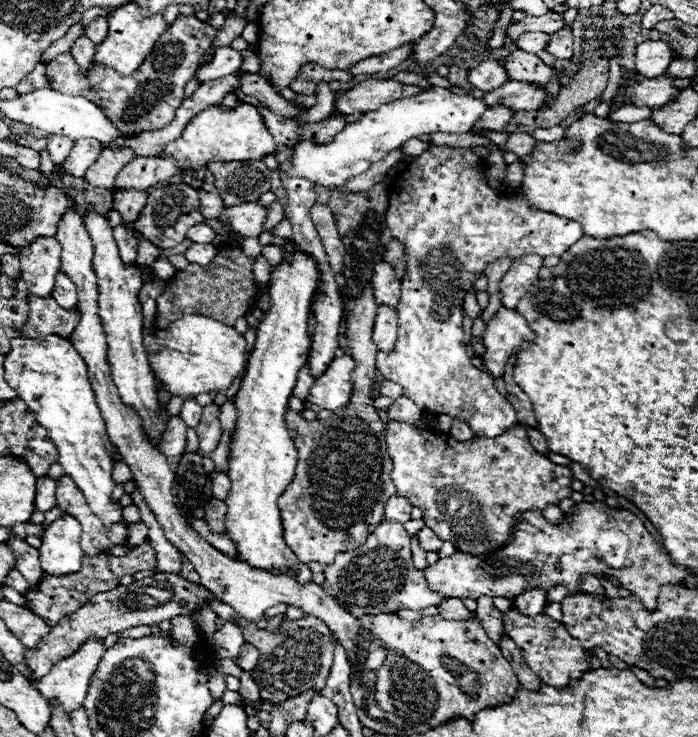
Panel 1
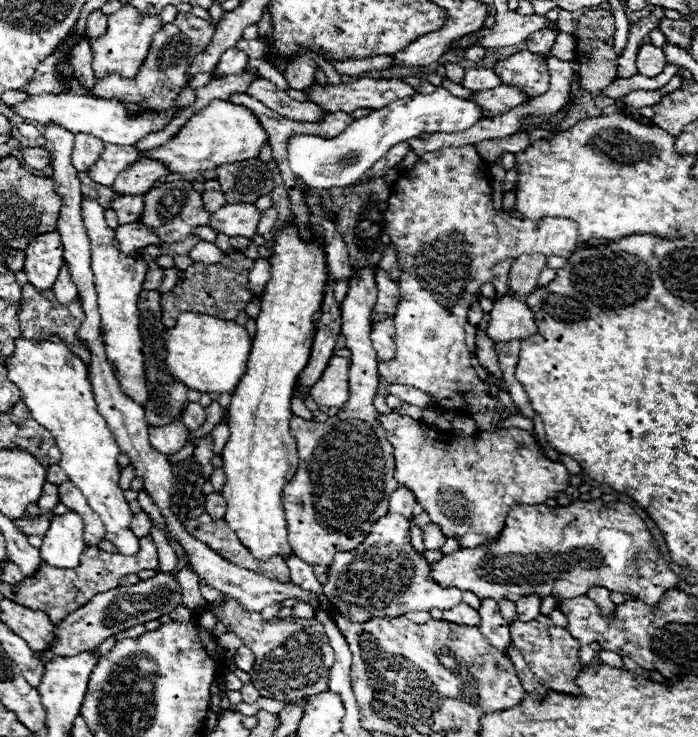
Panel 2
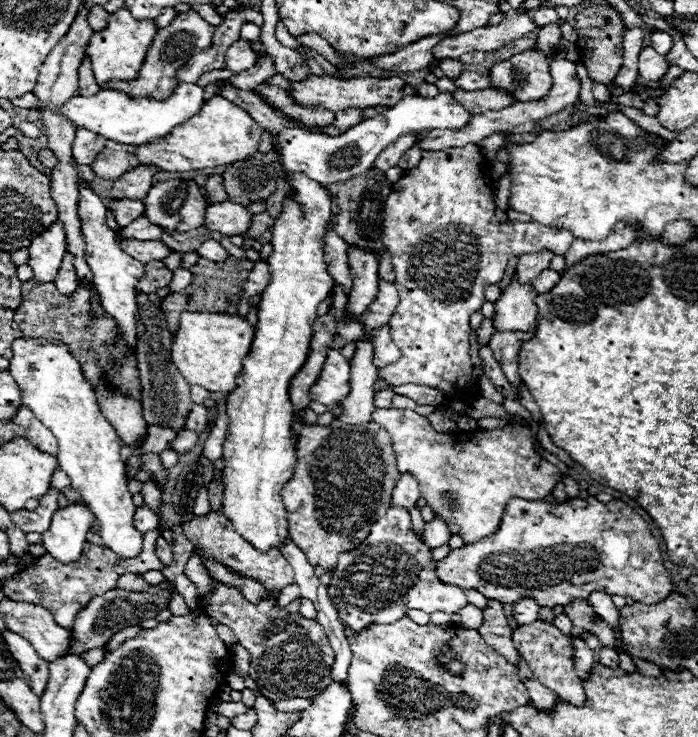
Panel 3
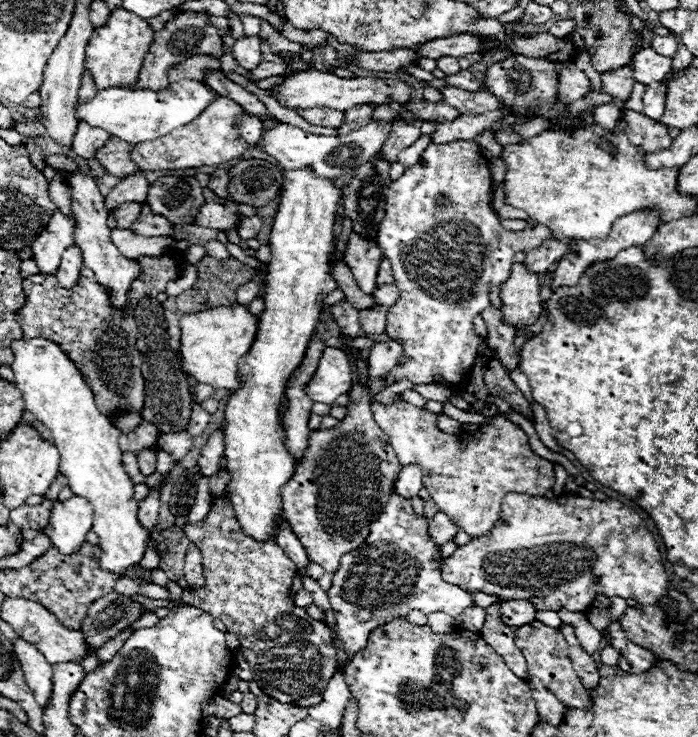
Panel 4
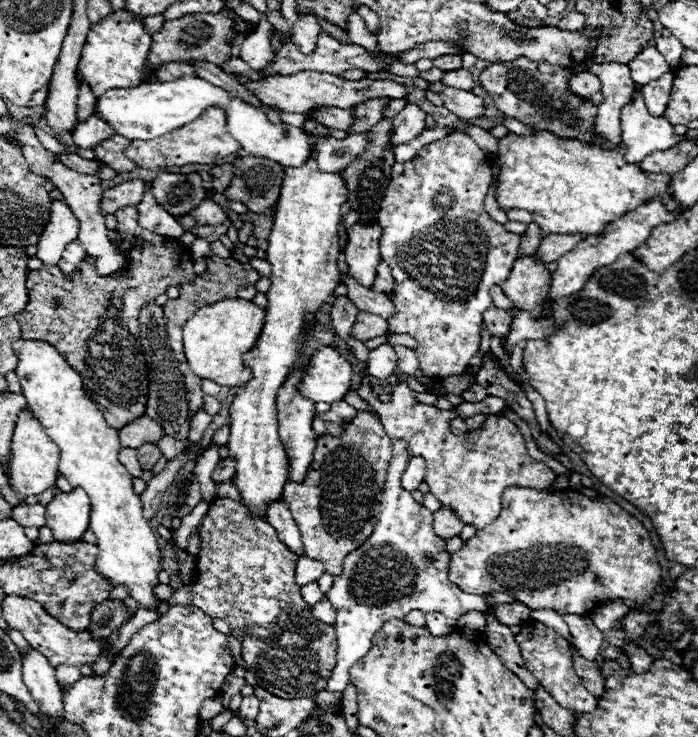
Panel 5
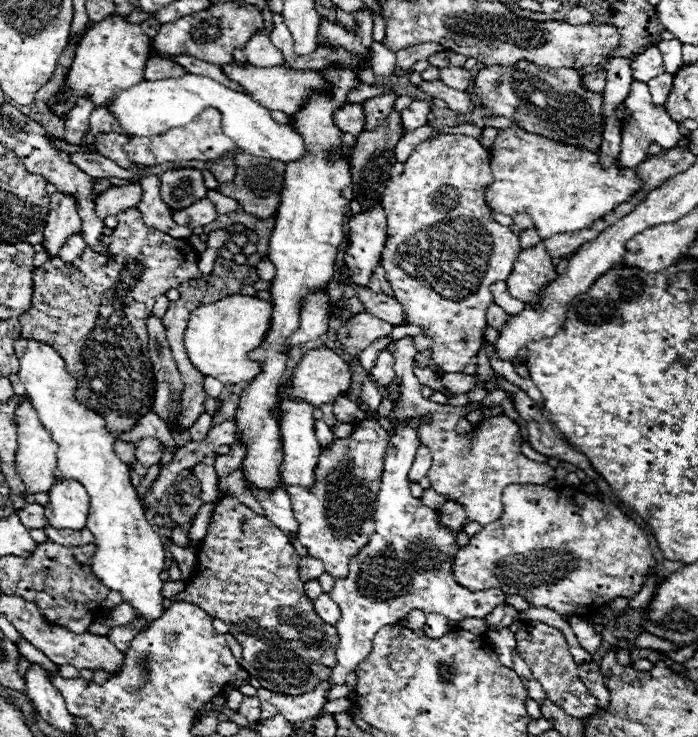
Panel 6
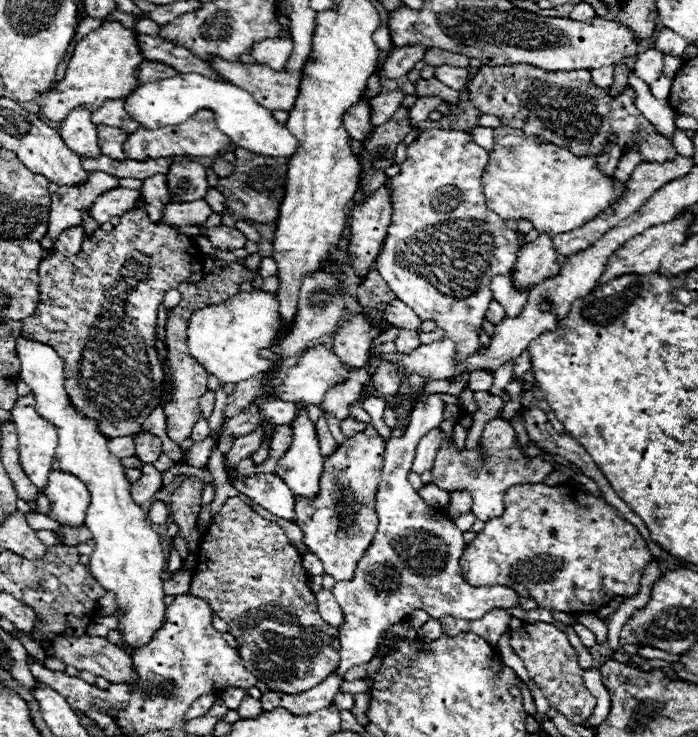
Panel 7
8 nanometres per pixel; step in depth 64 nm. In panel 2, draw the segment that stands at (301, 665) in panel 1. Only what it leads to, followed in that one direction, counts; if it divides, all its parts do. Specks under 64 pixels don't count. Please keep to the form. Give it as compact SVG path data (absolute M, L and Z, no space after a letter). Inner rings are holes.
M224 600L226 608L212 608L216 618L230 626L244 646L248 646L254 656L254 668L248 672L254 686L258 688L260 696L288 702L304 696L320 694L328 688L328 672L334 664L334 650L324 634L324 626L316 620L300 620L300 618L284 618L284 620L270 620L262 622L260 614L250 614L242 610L234 600Z

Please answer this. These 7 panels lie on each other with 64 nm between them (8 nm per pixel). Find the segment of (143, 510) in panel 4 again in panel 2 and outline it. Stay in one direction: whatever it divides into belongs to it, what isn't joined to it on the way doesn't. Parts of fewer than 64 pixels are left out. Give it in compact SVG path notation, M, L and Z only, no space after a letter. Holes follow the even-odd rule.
M140 512L140 514L136 514L136 516L132 518L132 532L134 532L138 538L148 536L148 532L150 532L150 528L152 528L152 524L150 524L148 518L150 518L150 516L148 516L146 512Z

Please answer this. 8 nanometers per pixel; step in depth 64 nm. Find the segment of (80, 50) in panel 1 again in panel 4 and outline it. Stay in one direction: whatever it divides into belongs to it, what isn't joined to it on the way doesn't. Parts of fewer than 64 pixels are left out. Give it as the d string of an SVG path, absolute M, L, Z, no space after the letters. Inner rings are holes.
M88 70L82 72L82 86L80 86L80 92L78 92L78 98L80 100L92 100L96 96L96 84L92 82L92 76Z

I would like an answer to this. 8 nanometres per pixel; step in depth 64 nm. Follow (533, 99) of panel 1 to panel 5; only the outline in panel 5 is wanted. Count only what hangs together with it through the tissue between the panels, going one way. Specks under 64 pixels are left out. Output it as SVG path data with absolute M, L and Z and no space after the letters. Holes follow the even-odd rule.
M434 82L428 90L438 92L444 100L444 106L454 112L458 118L478 118L484 116L486 100L482 96L476 96L466 90L456 90L450 86L444 86L442 82Z

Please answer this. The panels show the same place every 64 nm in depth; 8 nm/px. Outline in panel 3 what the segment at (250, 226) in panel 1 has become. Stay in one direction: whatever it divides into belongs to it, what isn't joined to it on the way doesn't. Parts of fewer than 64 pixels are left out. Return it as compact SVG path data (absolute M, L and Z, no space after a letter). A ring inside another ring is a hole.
M222 202L206 208L206 222L208 230L220 232L224 236L242 236L248 232L252 222L252 214L242 204Z

